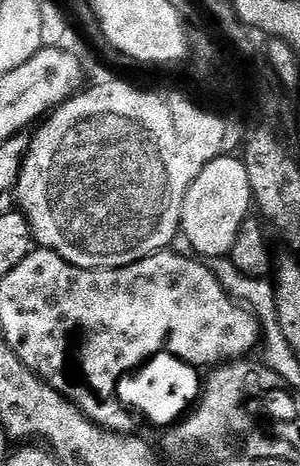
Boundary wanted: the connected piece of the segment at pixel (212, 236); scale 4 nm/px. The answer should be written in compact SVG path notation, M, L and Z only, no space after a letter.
M232 154L217 156L210 164L205 165L205 169L197 175L195 182L183 198L180 231L183 236L185 232L190 246L194 248L192 251L198 257L228 257L231 242L235 242L235 234L239 234L239 226L243 226L243 222L250 215L252 204L253 192L249 189L244 159L237 157L236 160Z

